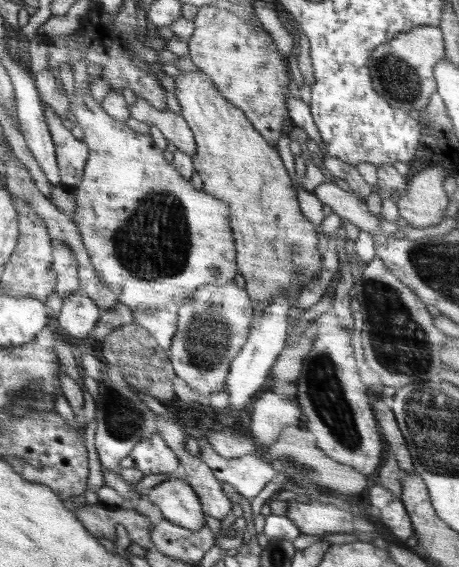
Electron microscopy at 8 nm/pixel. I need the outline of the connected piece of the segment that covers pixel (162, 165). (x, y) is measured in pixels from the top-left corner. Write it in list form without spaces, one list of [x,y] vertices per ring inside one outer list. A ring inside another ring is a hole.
[[[88,87],[89,92],[84,93],[84,95],[78,95],[78,93],[73,93],[71,99],[69,98],[69,106],[71,108],[71,113],[77,117],[77,121],[79,127],[81,128],[81,131],[83,131],[83,139],[85,139],[85,143],[89,146],[89,161],[88,166],[85,167],[85,179],[80,183],[79,186],[76,186],[74,188],[71,188],[74,194],[76,195],[75,198],[75,215],[73,215],[72,220],[75,222],[75,225],[79,229],[79,233],[81,234],[81,239],[83,242],[83,245],[85,246],[85,249],[88,251],[90,262],[92,263],[92,266],[95,268],[95,271],[97,272],[97,275],[101,278],[101,281],[104,281],[111,291],[113,291],[113,294],[117,296],[117,300],[119,303],[127,306],[129,310],[135,311],[135,310],[147,310],[147,312],[153,312],[157,306],[167,306],[167,304],[177,304],[177,306],[181,306],[185,300],[187,300],[187,297],[189,295],[193,295],[193,292],[195,292],[200,287],[203,287],[205,284],[215,284],[217,287],[223,287],[226,285],[226,283],[229,283],[232,281],[232,279],[237,275],[238,269],[236,268],[236,247],[234,244],[234,237],[232,232],[232,227],[230,226],[230,213],[229,213],[229,206],[225,201],[217,199],[214,195],[209,195],[208,193],[205,193],[203,190],[197,190],[195,187],[193,187],[188,179],[185,179],[176,169],[173,167],[173,164],[169,164],[165,161],[165,158],[163,158],[163,150],[159,148],[159,146],[156,146],[153,143],[153,139],[150,135],[141,134],[138,132],[135,132],[134,130],[131,130],[129,126],[123,121],[117,121],[116,119],[113,119],[103,108],[101,105],[99,105],[91,96],[90,88]]]

